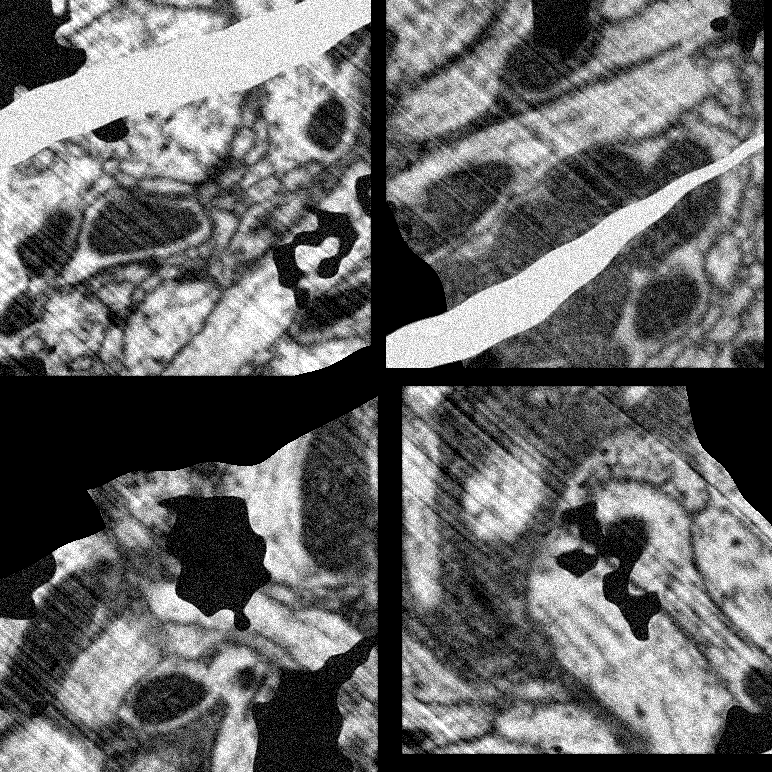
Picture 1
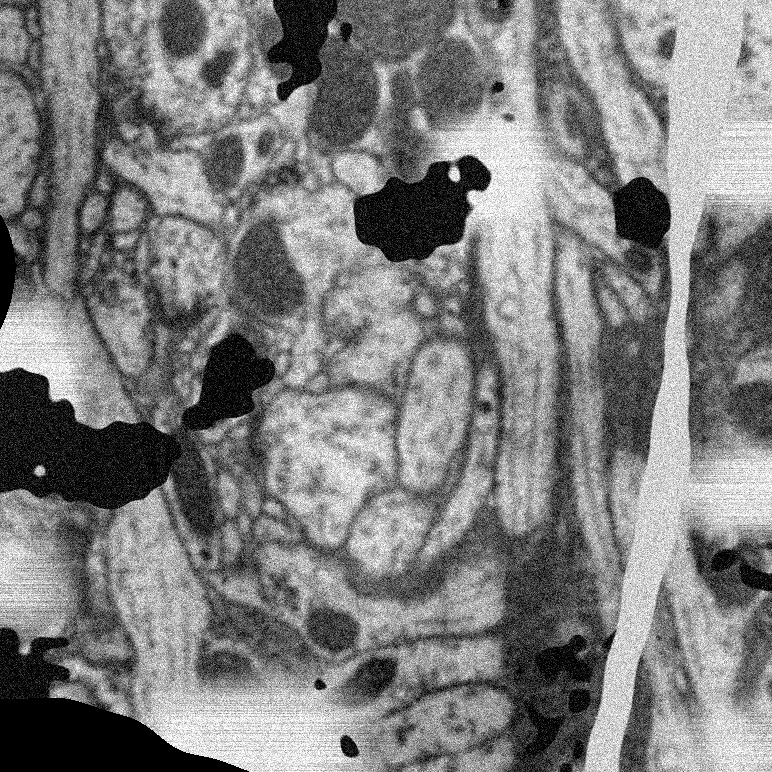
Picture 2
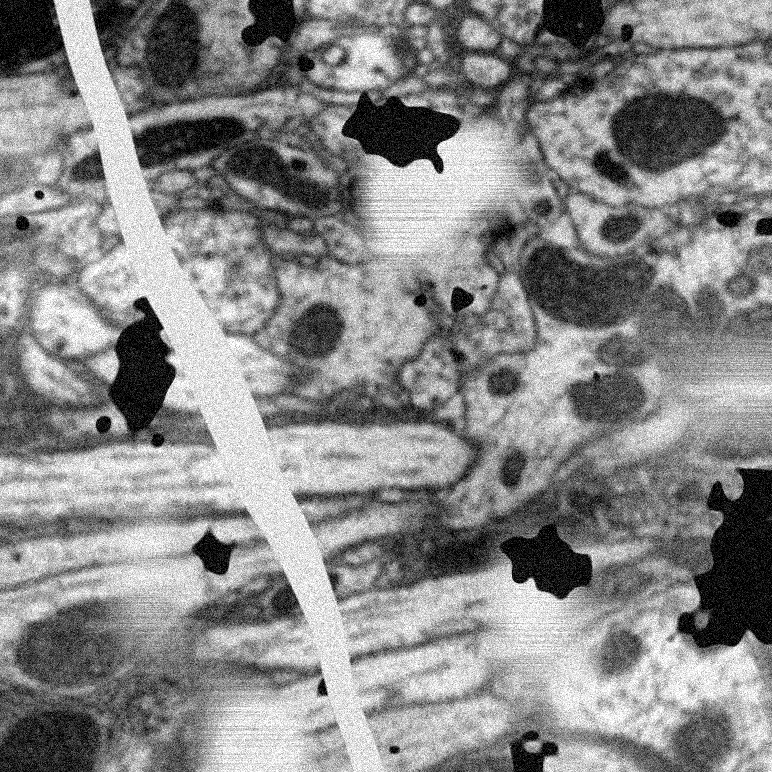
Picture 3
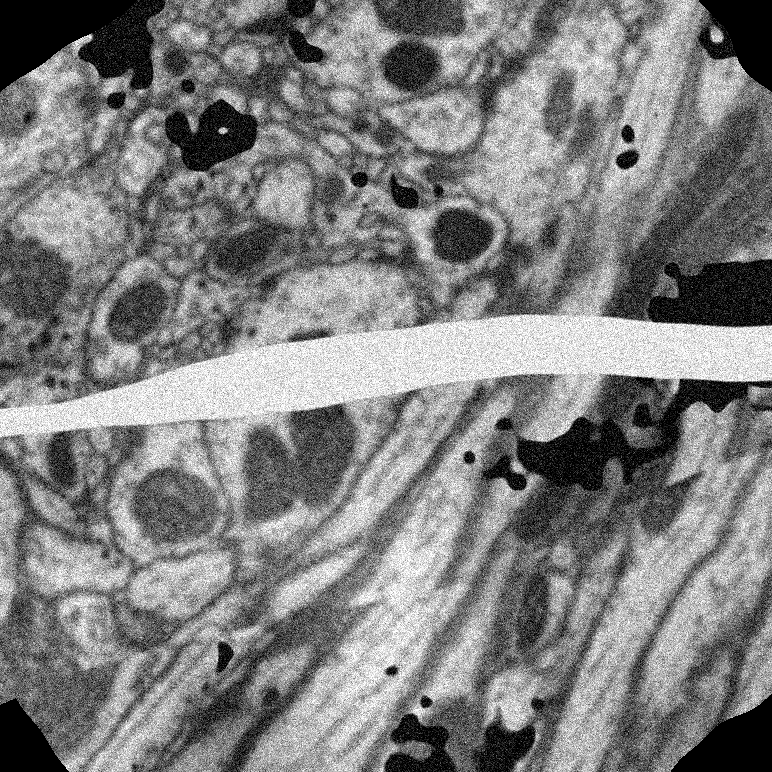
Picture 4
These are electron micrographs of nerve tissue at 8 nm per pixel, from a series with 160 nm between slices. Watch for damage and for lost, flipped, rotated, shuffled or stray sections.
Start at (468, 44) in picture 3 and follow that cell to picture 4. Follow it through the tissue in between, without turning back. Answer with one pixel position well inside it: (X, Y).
(197, 38)

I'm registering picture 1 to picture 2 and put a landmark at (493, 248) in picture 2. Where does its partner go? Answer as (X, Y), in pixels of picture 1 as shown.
(696, 36)

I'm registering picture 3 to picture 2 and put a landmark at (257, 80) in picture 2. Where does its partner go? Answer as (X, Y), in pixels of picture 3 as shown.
(603, 198)

